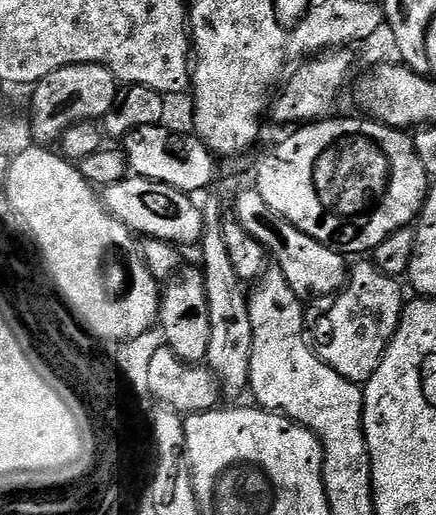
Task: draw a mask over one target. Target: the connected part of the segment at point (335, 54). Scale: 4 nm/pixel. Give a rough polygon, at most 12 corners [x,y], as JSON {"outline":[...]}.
{"outline":[[348,49],[302,61],[272,99],[274,120],[308,124],[336,111],[353,70]]}

